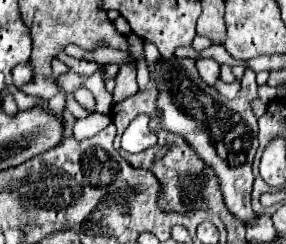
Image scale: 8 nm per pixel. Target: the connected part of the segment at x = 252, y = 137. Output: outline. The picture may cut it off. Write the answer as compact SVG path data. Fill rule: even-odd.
M162 58L150 66L152 84L158 88L156 110L160 114L160 126L172 134L184 136L188 146L216 172L220 192L230 214L242 224L256 220L250 206L252 192L252 160L258 150L258 124L250 110L250 102L256 98L256 72L246 66L242 76L242 92L238 98L224 98L214 86L204 84L196 72L192 58Z

